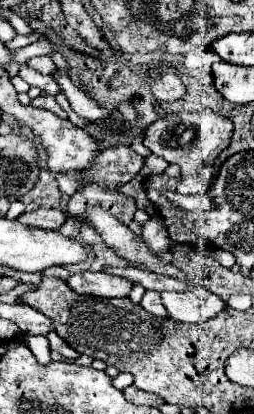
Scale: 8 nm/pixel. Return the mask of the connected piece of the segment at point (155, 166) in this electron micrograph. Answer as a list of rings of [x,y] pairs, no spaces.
[[[150,155],[150,157],[146,157],[146,161],[144,161],[142,175],[162,174],[166,171],[166,167],[168,167],[168,163],[166,163],[162,157],[158,157],[158,155]]]

